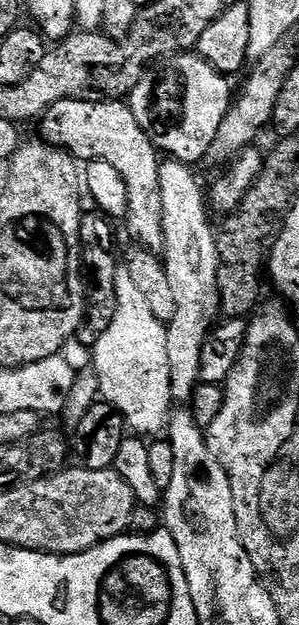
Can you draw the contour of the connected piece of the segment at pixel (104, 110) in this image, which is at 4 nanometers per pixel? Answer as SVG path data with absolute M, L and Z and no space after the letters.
M61 100L47 109L41 118L43 124L42 141L51 146L66 150L77 160L88 162L108 162L121 172L133 200L127 209L126 225L135 226L144 218L149 225L160 225L158 209L151 208L143 214L139 207L139 198L154 203L159 197L160 151L151 142L151 135L137 124L130 105L126 101L117 102L82 102L81 100Z

